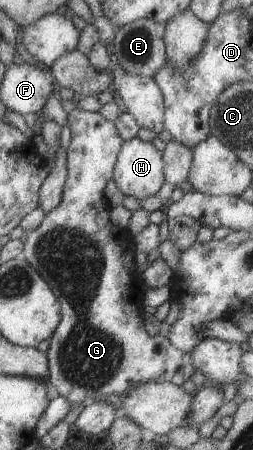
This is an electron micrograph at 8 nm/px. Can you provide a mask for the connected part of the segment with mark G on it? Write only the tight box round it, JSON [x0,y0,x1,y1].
[23,109,195,404]

